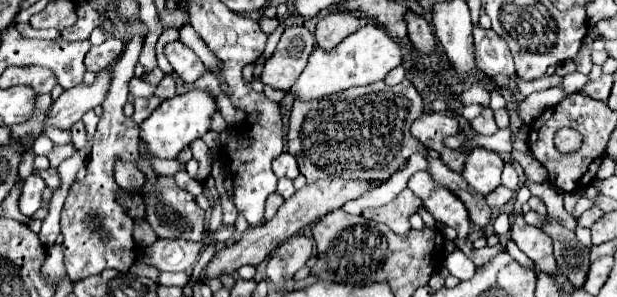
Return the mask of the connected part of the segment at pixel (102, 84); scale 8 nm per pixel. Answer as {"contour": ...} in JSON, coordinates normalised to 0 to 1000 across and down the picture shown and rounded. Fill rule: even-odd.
{"contour":[[[167,236],[157,249],[147,290],[128,283],[125,296],[102,303],[102,316],[83,350],[79,384],[73,397],[73,424],[92,424],[99,438],[112,438],[118,411],[131,404],[131,391],[141,370],[167,343],[177,296],[177,269],[180,269],[177,236]]]}

